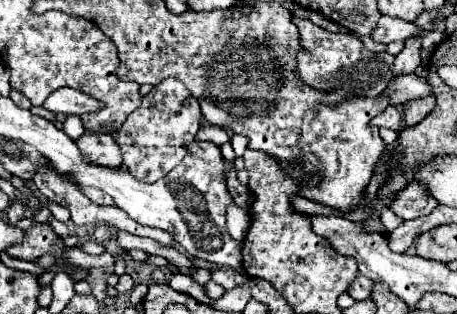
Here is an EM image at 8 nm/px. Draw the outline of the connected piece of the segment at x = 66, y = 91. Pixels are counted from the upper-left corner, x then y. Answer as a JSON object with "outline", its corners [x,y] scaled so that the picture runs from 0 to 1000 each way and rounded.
{"outline":[[[131,280],[131,287],[118,287],[92,338],[118,363],[136,357],[144,369],[153,369],[153,363],[179,369],[179,363],[197,363],[197,357],[219,350],[228,331],[184,293],[171,293],[158,280]]]}

